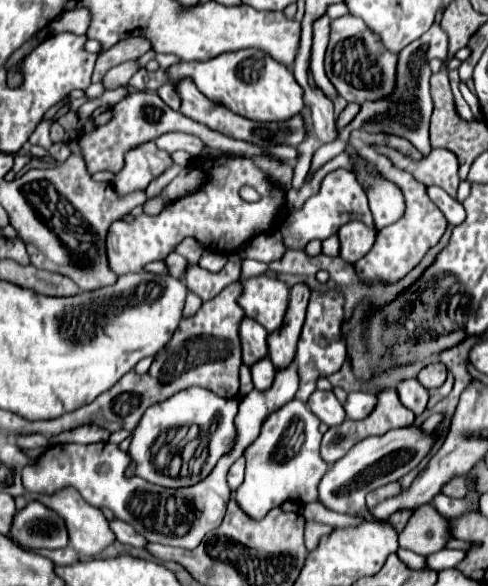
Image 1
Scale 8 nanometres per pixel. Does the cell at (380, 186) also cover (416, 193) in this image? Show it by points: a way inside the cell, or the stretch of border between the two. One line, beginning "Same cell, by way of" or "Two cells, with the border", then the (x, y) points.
Two cells, with the border (369, 161), (371, 164), (374, 164), (374, 167), (383, 176), (397, 183), (398, 187), (401, 187), (401, 190), (404, 192), (407, 212), (401, 219)

